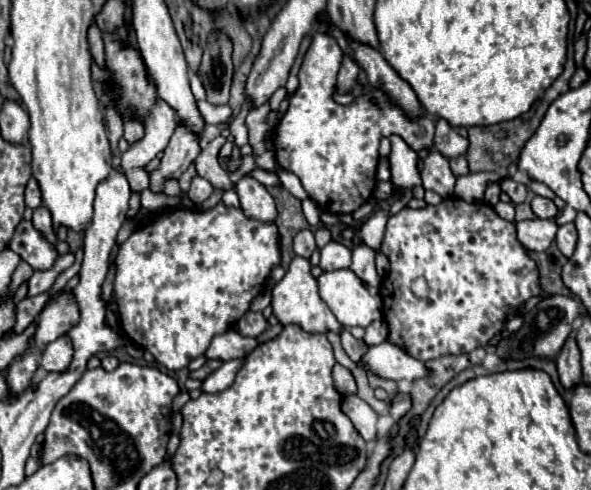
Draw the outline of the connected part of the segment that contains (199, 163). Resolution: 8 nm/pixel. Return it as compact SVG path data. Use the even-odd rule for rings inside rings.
M217 137L215 141L211 141L211 143L207 145L207 149L201 151L201 155L195 159L197 173L199 173L203 179L207 179L207 181L209 181L215 189L219 189L219 191L227 191L227 189L233 189L233 187L235 187L233 181L231 181L231 177L229 177L227 171L221 167L219 157L217 157L217 153L219 153L219 149L221 149L223 143L225 143L225 137Z

